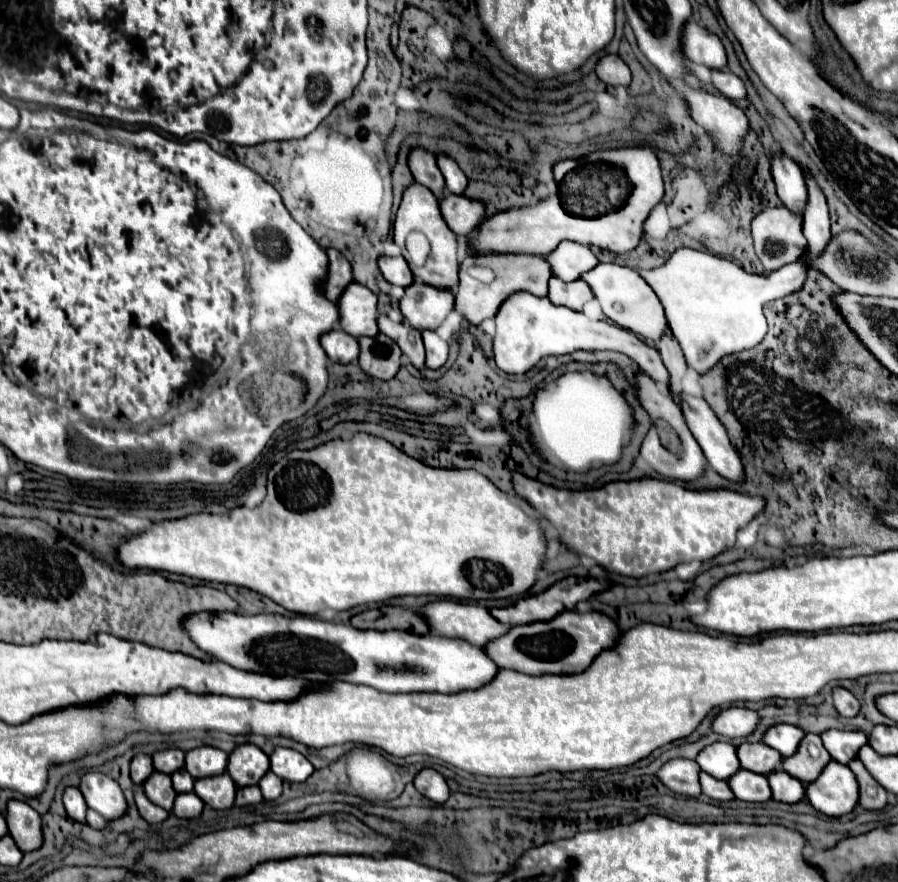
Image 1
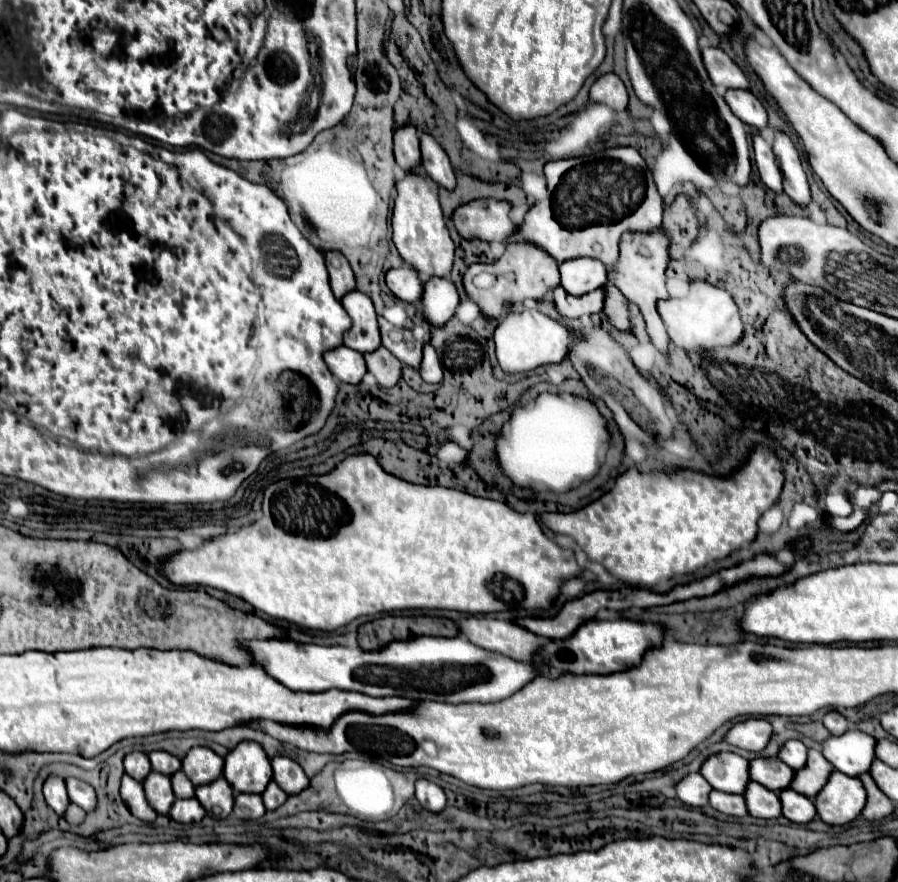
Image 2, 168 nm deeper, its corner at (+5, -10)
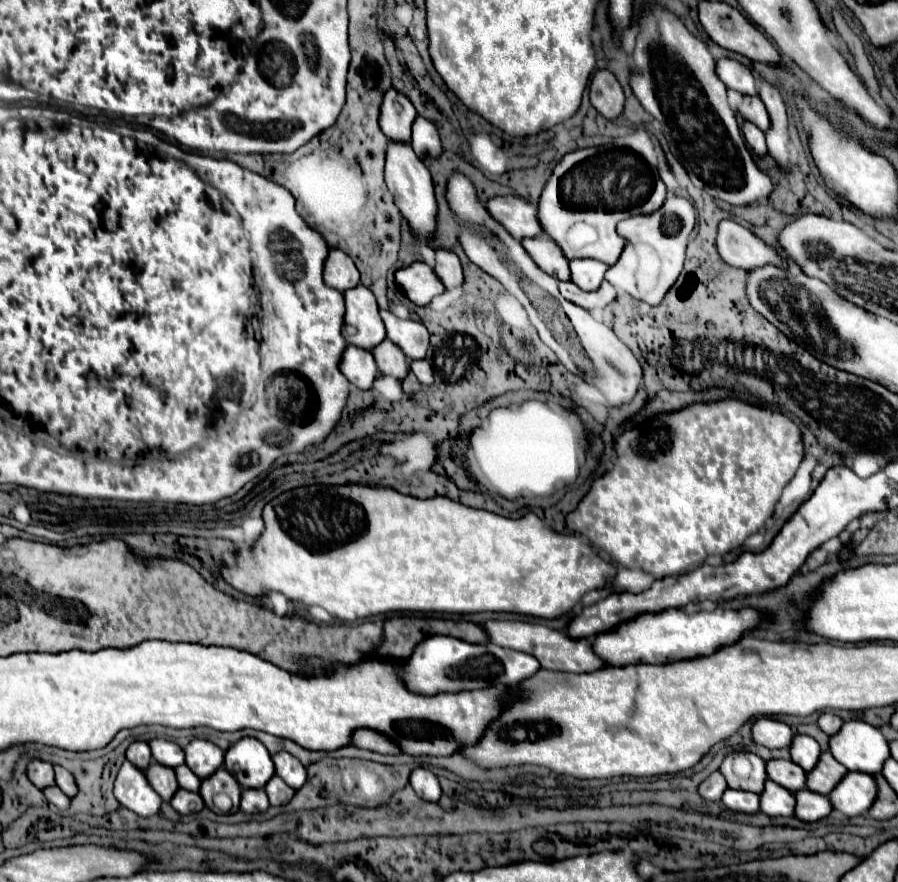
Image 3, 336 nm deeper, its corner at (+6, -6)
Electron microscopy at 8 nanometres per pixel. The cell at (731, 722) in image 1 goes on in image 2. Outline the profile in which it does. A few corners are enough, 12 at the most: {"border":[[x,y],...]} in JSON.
{"border":[[763,718],[735,724],[727,742],[761,752],[773,734]]}

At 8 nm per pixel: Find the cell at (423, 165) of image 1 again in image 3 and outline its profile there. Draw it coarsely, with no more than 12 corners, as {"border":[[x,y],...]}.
{"border":[[390,90],[380,110],[380,128],[392,142],[408,142],[416,110]]}

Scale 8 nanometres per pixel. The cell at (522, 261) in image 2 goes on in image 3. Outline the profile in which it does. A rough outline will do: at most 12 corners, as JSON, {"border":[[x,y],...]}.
{"border":[[550,238],[522,246],[546,274],[570,280],[568,260]]}

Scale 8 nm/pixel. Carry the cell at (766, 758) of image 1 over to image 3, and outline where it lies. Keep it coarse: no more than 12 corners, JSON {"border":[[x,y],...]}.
{"border":[[768,760],[772,782],[802,790],[806,772],[792,760]]}

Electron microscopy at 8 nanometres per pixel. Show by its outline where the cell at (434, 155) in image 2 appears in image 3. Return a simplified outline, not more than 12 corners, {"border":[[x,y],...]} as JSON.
{"border":[[420,116],[412,126],[410,146],[420,160],[440,158],[436,126]]}

